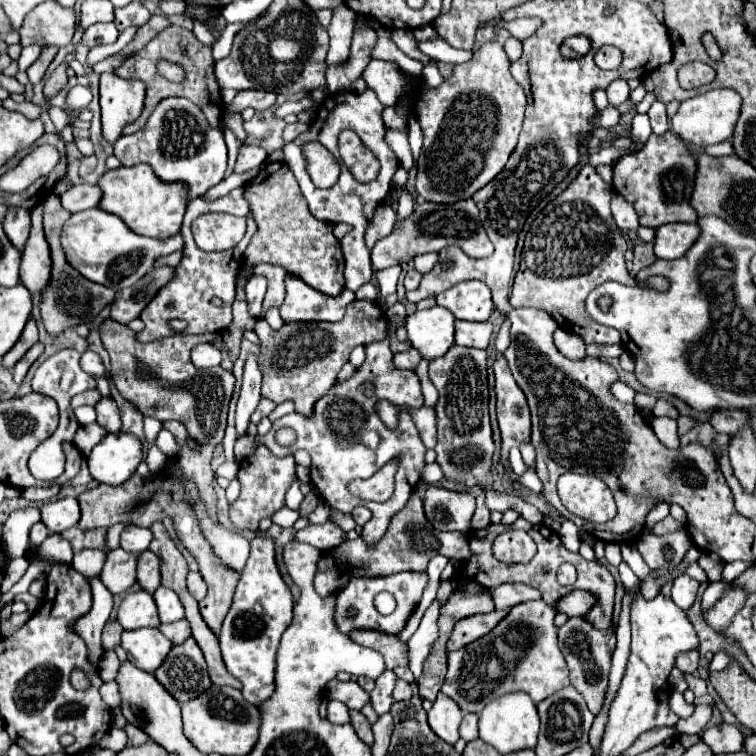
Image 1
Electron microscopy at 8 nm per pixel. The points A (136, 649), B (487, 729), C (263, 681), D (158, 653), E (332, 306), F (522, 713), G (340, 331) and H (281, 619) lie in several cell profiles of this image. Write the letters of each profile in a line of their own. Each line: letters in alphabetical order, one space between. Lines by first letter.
A D
B F
C H
E
G

